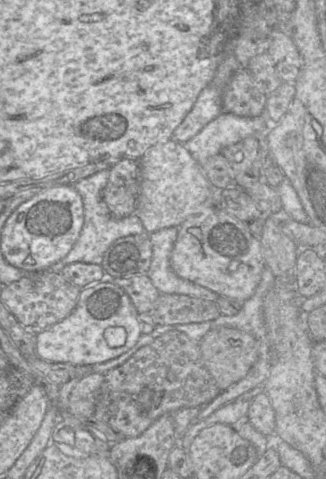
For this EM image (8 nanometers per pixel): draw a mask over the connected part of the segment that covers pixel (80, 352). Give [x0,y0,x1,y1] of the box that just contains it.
[36,280,141,365]

